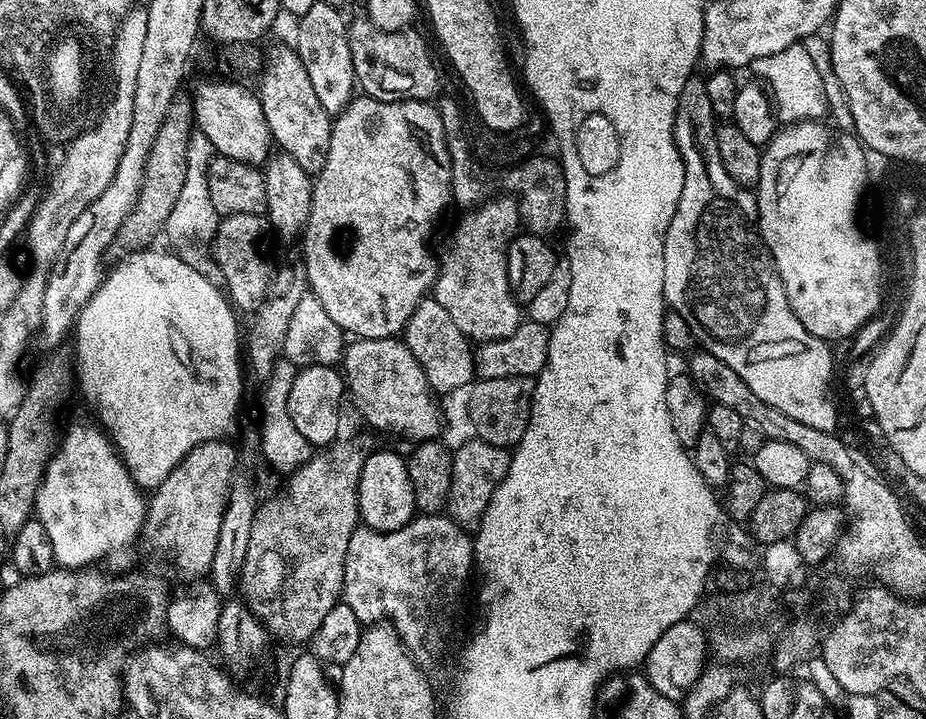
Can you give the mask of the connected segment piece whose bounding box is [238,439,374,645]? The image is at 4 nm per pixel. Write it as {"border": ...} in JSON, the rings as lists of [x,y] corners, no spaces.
{"border":[[[343,440],[333,443],[327,450],[317,451],[303,467],[291,473],[289,480],[292,481],[288,484],[288,493],[285,496],[276,496],[273,500],[264,500],[256,511],[256,517],[251,529],[250,546],[246,551],[245,564],[240,572],[238,583],[242,590],[244,587],[242,600],[275,639],[277,636],[278,639],[285,640],[288,644],[306,643],[307,645],[313,639],[315,632],[322,626],[323,618],[325,618],[326,614],[330,613],[331,608],[341,603],[342,600],[346,546],[350,546],[350,538],[356,533],[356,529],[361,523],[360,503],[358,502],[360,475],[362,474],[362,466],[366,466],[366,458],[374,451],[373,445],[368,445],[364,440]]]}

